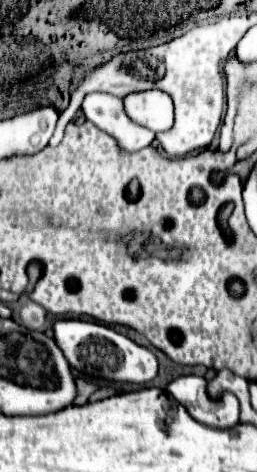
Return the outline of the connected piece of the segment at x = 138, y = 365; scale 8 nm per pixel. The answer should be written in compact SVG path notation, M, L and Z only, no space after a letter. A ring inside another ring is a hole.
M58 319L54 323L54 335L68 363L86 375L104 377L110 381L148 383L158 373L158 359L150 349L136 345L132 339L114 331L108 325L100 325L94 321L80 321L80 319Z

